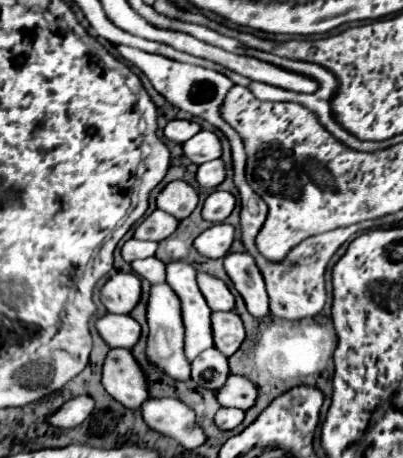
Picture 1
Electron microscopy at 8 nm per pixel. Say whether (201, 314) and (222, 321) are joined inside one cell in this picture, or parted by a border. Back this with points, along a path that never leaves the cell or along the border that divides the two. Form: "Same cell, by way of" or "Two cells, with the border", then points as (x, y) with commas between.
Two cells, with the border (212, 312), (211, 320), (214, 347)

